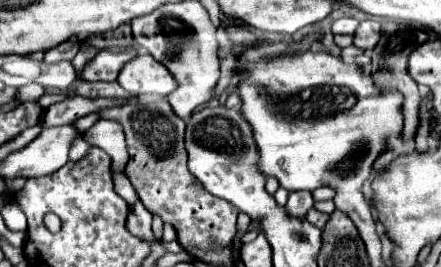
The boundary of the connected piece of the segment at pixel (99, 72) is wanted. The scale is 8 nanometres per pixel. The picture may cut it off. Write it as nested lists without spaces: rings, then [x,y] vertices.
[[[137,49],[127,51],[101,51],[91,63],[85,63],[79,79],[83,81],[115,81],[127,61],[137,57]]]

